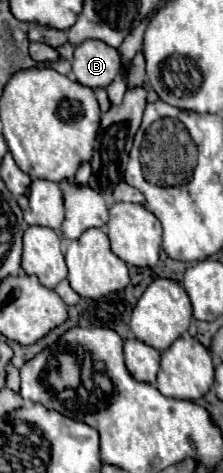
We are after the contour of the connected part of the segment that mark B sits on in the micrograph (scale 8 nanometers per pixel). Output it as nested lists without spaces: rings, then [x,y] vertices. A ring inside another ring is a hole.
[[[88,39],[76,47],[72,71],[84,87],[108,87],[120,73],[120,55],[106,43]]]

